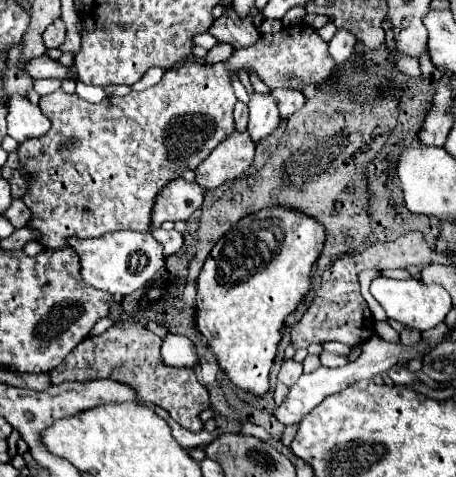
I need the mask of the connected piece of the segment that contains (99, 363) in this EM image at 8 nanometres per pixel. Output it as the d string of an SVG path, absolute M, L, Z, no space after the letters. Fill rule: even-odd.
M115 322L109 330L95 338L87 338L69 356L49 372L51 384L61 382L85 382L95 378L111 378L123 384L129 384L137 390L141 400L147 404L155 404L165 408L177 424L191 432L203 430L203 422L199 420L199 414L209 408L209 396L207 388L199 384L195 372L191 368L173 368L167 364L161 364L161 338L147 330L141 324L133 322Z

